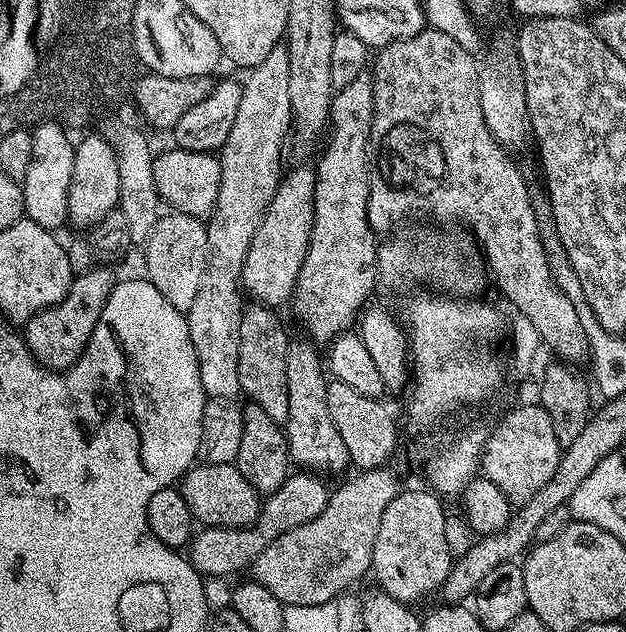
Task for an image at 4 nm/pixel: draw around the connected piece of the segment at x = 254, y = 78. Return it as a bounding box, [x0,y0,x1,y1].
[187,44,293,399]

